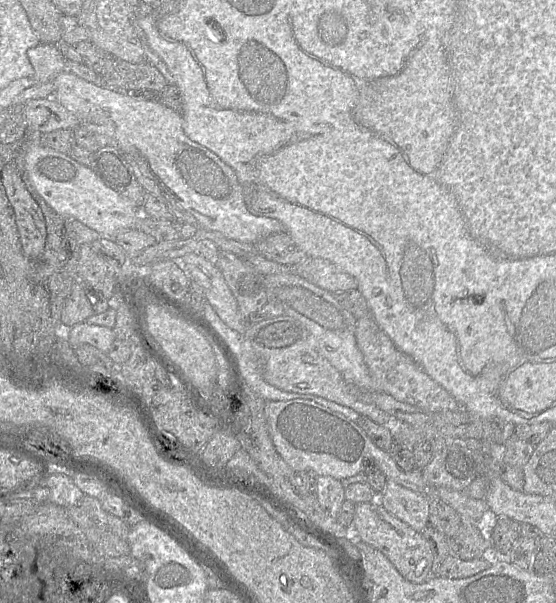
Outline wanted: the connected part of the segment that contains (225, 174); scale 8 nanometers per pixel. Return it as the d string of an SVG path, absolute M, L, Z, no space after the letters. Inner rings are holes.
M67 71L58 74L52 82L54 84L52 97L73 113L80 120L80 125L84 125L94 134L104 134L113 139L115 146L127 156L131 156L146 177L153 179L165 193L177 201L180 207L197 219L198 228L217 231L227 238L252 244L272 233L285 232L284 225L278 219L254 215L248 210L243 188L233 168L214 152L192 141L185 134L180 112L158 101L134 99L126 94L127 91L96 86Z

